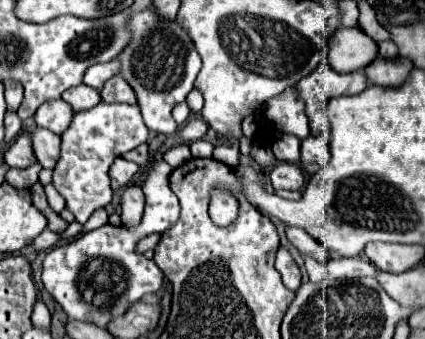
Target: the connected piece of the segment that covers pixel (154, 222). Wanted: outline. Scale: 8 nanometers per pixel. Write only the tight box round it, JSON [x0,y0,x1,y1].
[133,161,179,239]

